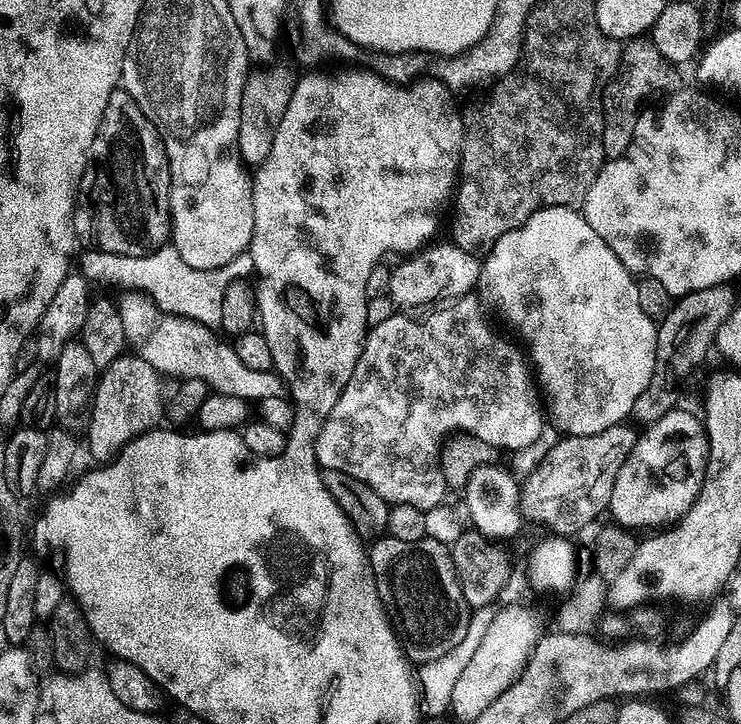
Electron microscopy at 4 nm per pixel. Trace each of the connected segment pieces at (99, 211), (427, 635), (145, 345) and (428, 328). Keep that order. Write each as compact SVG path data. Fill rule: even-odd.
M117 90L110 94L98 134L88 151L88 165L80 179L78 207L74 213L81 233L92 231L95 247L101 252L119 256L144 256L169 243L172 230L172 211L168 208L170 170L164 144L155 126L138 110L138 102L130 94Z
M383 535L367 549L368 565L372 567L372 576L376 580L376 589L384 602L384 611L392 621L392 627L404 649L404 655L413 665L434 662L442 658L462 638L466 638L470 609L462 594L458 574L454 570L449 545L429 538L418 542L401 542L399 538Z
M124 294L121 296L124 297L119 297L118 303L122 314L122 326L126 330L126 338L128 339L127 347L135 355L141 356L146 362L150 362L150 366L154 366L154 370L159 372L161 377L180 376L181 381L201 379L213 393L229 395L247 402L259 402L266 398L285 395L286 385L275 371L250 370L250 366L246 366L246 362L242 362L242 358L238 358L235 347L227 339L217 335L213 329L163 313L152 300L142 294Z
M469 294L429 311L429 316L424 316L421 320L411 320L412 316L408 314L395 314L387 318L386 322L368 328L364 337L364 349L354 366L354 374L350 374L350 382L346 382L346 390L342 390L338 402L334 402L334 410L330 410L330 418L326 418L322 426L322 434L318 434L316 463L321 469L340 470L342 474L350 474L350 478L358 478L358 482L366 482L366 486L370 486L370 490L374 490L374 494L378 494L389 506L405 504L418 506L418 510L428 512L432 507L445 503L447 496L444 495L449 495L450 492L440 465L440 455L446 441L453 434L476 436L482 442L489 443L499 450L509 448L510 451L516 452L519 448L530 447L543 434L544 420L546 424L546 408L542 403L541 389L530 367L529 357L522 351L521 345L511 344L506 337L499 336L492 329L491 322L484 317L483 307L485 308L485 305L479 295Z

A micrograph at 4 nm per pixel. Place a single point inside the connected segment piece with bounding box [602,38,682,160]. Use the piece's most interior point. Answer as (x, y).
(646, 74)

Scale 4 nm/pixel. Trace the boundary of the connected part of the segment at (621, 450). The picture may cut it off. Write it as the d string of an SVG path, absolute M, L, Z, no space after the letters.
M631 423L615 424L598 434L585 436L564 436L544 456L544 468L540 468L528 481L523 481L520 510L525 517L545 524L549 533L565 538L575 537L575 532L580 532L591 520L596 520L600 515L605 515L610 494L614 486L614 478L618 470L622 470L622 462L634 450L637 430L631 428Z

